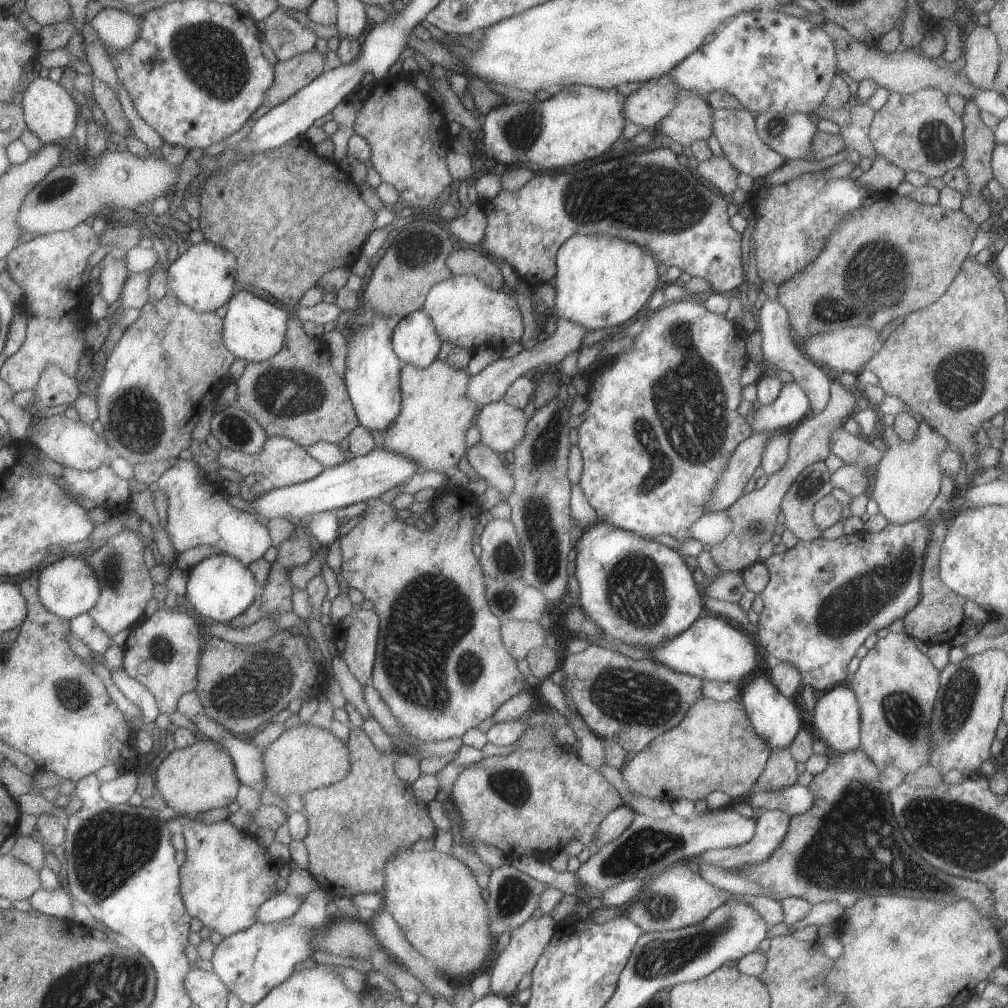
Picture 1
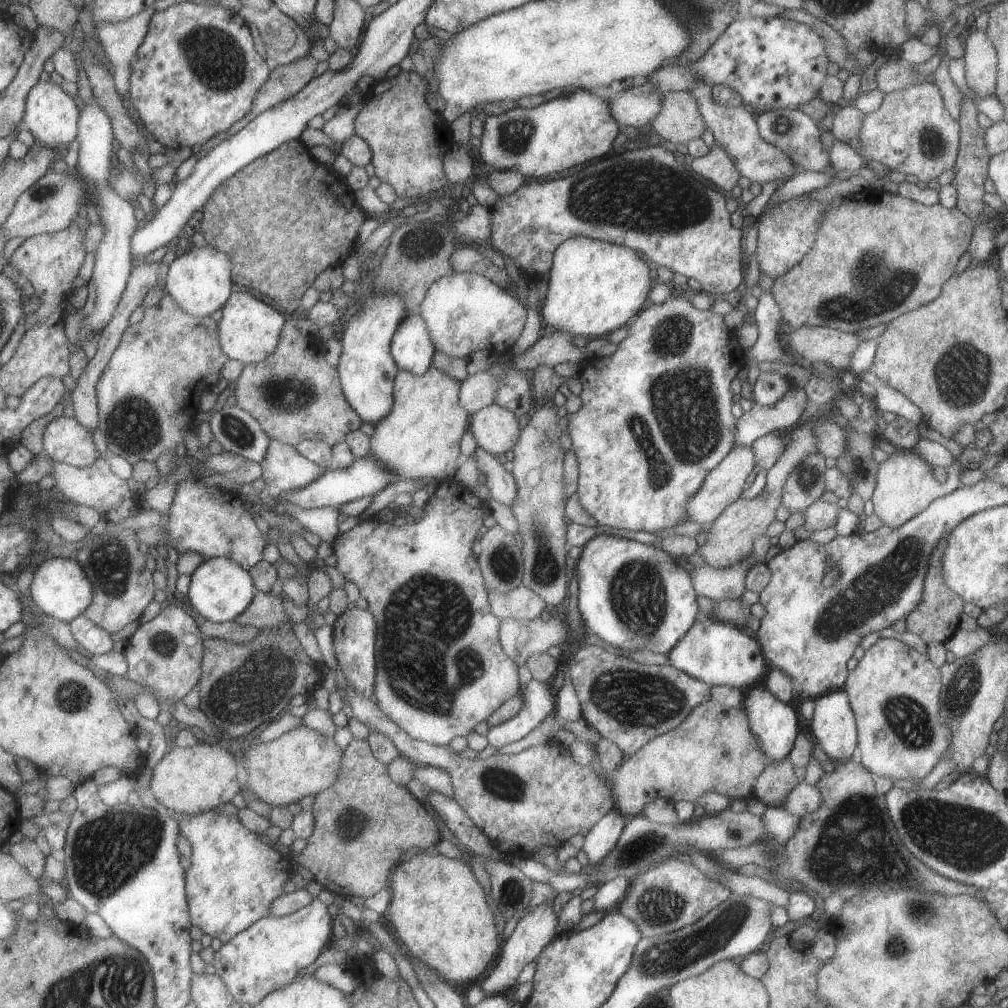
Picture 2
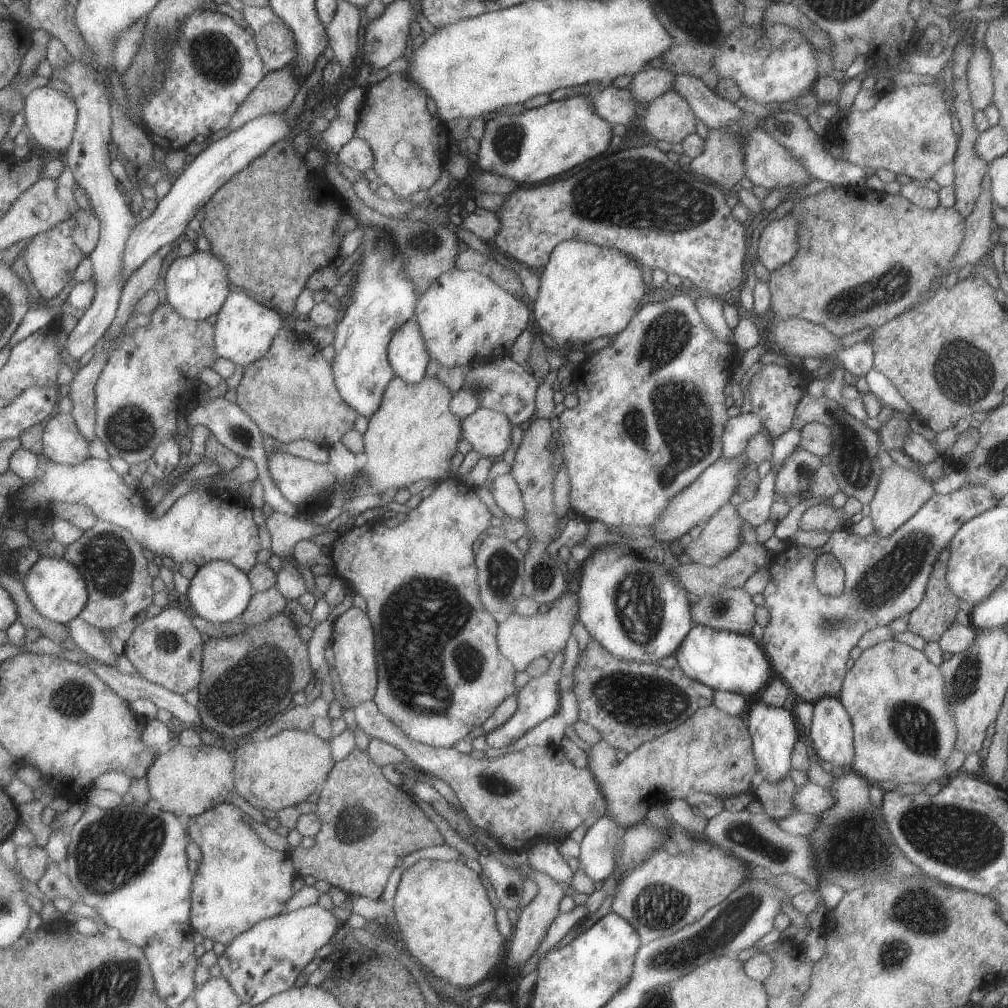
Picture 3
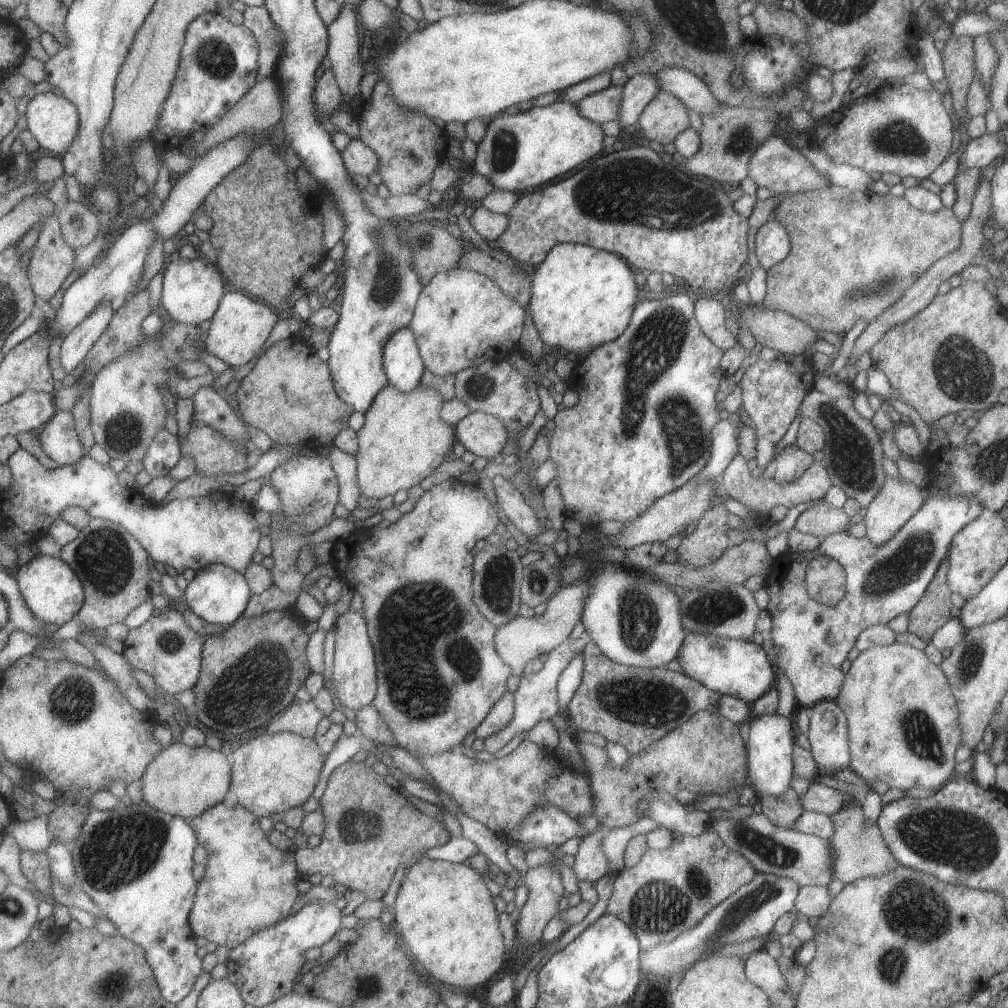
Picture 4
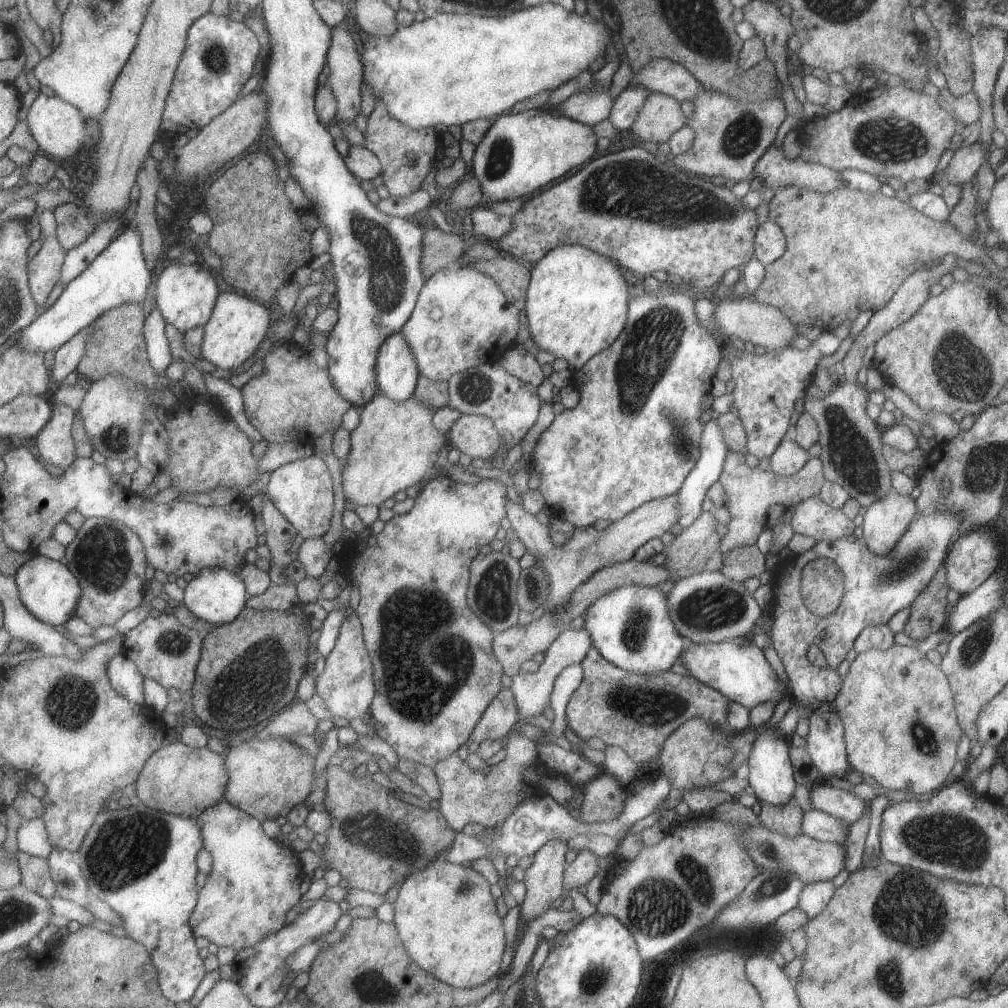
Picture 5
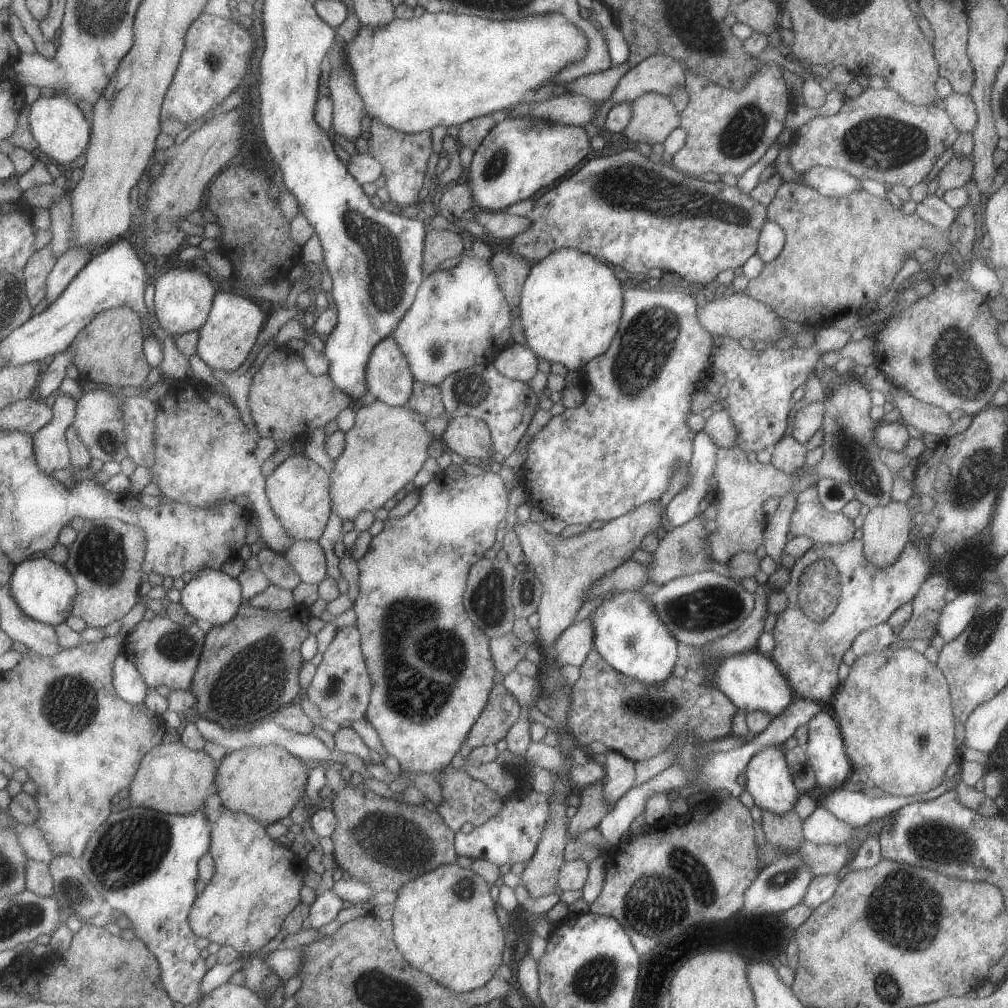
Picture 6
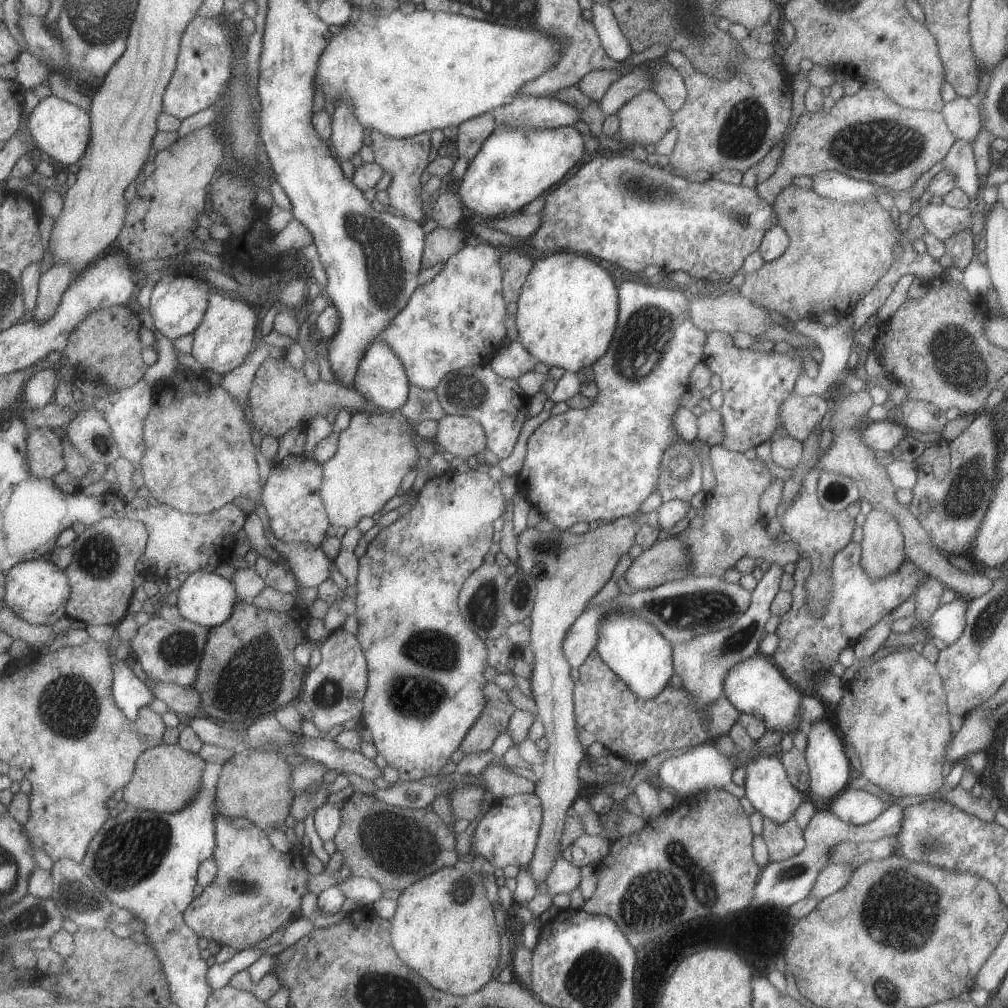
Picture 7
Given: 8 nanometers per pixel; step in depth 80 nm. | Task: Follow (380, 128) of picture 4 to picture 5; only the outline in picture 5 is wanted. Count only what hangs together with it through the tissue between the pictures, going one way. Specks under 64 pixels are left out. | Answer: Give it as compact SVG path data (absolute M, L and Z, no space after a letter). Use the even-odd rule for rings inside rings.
M381 99L375 100L374 108L366 119L363 146L379 159L382 184L395 197L409 196L409 193L419 189L431 166L436 162L435 152L438 148L443 148L440 134L433 127L414 129L399 123L389 114Z

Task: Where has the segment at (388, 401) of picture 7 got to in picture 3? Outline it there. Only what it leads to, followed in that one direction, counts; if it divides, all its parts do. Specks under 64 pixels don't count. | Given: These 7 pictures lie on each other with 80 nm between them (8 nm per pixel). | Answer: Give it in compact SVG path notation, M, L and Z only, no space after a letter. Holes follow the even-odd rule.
M414 318L406 320L397 328L386 349L395 377L407 384L415 384L425 376L430 358L420 328Z

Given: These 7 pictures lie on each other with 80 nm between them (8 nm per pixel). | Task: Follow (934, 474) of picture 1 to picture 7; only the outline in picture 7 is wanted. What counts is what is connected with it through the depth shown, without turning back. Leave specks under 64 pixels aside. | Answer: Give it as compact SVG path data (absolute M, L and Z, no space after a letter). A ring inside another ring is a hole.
M872 508L864 517L860 563L867 576L880 579L905 560L904 538L891 513Z

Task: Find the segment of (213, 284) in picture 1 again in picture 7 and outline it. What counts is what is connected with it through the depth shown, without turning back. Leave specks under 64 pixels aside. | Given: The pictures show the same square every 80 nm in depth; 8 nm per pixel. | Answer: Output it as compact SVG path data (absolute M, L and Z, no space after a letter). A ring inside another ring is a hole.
M167 273L162 278L155 278L152 294L152 310L156 327L165 336L174 341L182 336L193 334L201 326L207 314L211 286L205 282L205 278L189 276L189 274Z

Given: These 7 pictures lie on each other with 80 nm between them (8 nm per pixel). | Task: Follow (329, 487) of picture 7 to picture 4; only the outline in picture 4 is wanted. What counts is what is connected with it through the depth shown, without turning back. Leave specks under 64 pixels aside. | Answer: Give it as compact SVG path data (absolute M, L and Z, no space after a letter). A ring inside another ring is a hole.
M389 385L377 392L369 410L363 414L363 426L355 432L357 452L353 458L359 497L379 500L393 496L398 490L407 491L446 460L456 438L454 428L439 418L443 404L443 398L433 388L419 388L419 385L407 394Z

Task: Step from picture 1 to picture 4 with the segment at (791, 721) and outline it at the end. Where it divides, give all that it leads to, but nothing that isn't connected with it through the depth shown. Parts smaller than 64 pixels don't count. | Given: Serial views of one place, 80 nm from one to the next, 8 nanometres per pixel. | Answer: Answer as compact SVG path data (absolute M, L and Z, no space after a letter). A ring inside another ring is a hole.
M776 713L756 716L749 720L749 740L746 743L747 771L750 785L757 795L779 796L785 792L785 788L790 787L795 735L791 722Z

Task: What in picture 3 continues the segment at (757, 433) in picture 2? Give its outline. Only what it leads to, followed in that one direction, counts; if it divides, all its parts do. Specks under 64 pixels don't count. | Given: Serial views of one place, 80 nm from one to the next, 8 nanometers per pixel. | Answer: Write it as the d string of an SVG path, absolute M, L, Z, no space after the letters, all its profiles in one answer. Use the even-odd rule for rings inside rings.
M753 411L739 413L738 416L728 418L722 437L723 458L736 457L744 452L748 439L764 430L763 419Z

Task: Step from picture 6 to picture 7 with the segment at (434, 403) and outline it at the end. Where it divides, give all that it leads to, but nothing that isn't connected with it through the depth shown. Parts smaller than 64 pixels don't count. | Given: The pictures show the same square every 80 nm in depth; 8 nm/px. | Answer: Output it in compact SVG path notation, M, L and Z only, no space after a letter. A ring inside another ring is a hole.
M409 385L407 400L397 412L413 424L421 421L438 421L446 415L434 389L425 390L415 385Z

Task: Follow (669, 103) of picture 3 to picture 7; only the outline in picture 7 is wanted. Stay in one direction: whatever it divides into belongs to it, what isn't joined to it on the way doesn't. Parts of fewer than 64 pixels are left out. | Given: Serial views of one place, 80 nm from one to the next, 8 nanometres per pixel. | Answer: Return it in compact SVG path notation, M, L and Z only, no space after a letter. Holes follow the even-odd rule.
M653 90L638 92L630 98L617 112L618 132L620 138L628 143L638 143L641 146L652 143L653 145L672 127L670 108L657 96Z

